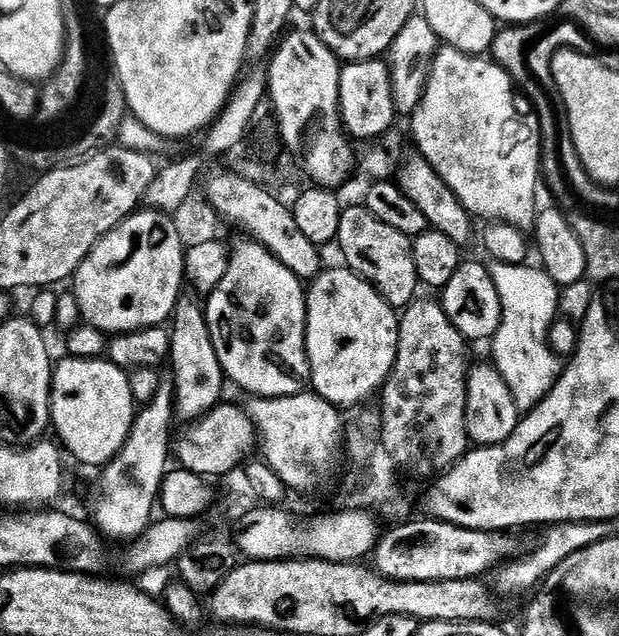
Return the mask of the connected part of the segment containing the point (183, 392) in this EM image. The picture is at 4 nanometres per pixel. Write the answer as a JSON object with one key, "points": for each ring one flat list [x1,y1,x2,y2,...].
{"points":[[181,298,178,310,174,315,174,324,171,334,170,366,176,370,174,382,174,411,177,416,185,415,188,421,200,421,209,413,217,410,220,399,220,382,225,382,224,370,212,347,212,338,208,332,208,321,203,310,200,311,188,300]]}

